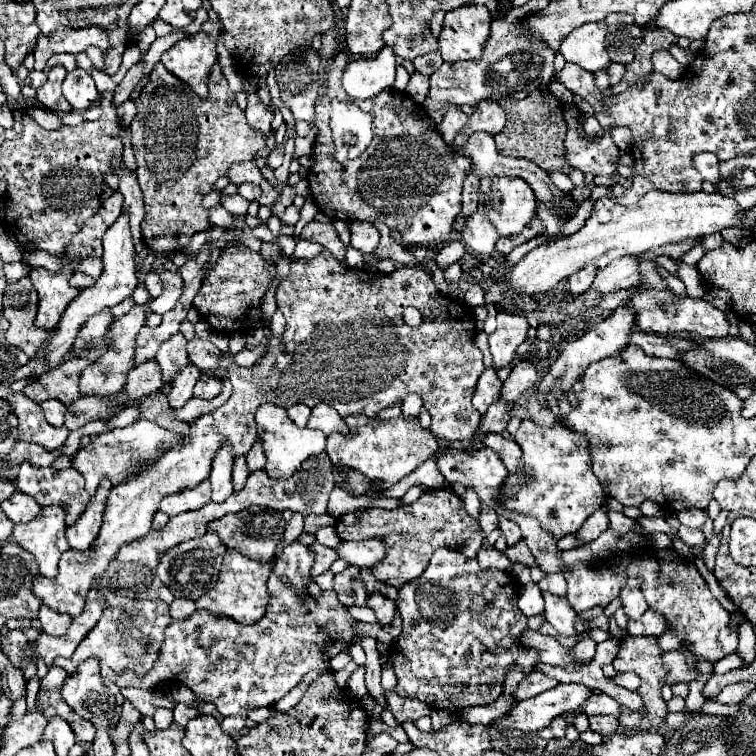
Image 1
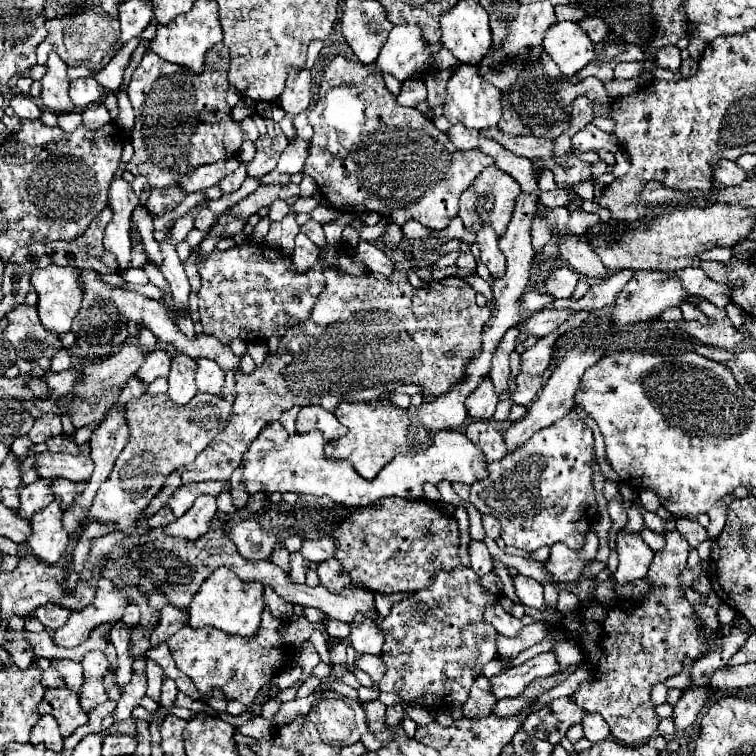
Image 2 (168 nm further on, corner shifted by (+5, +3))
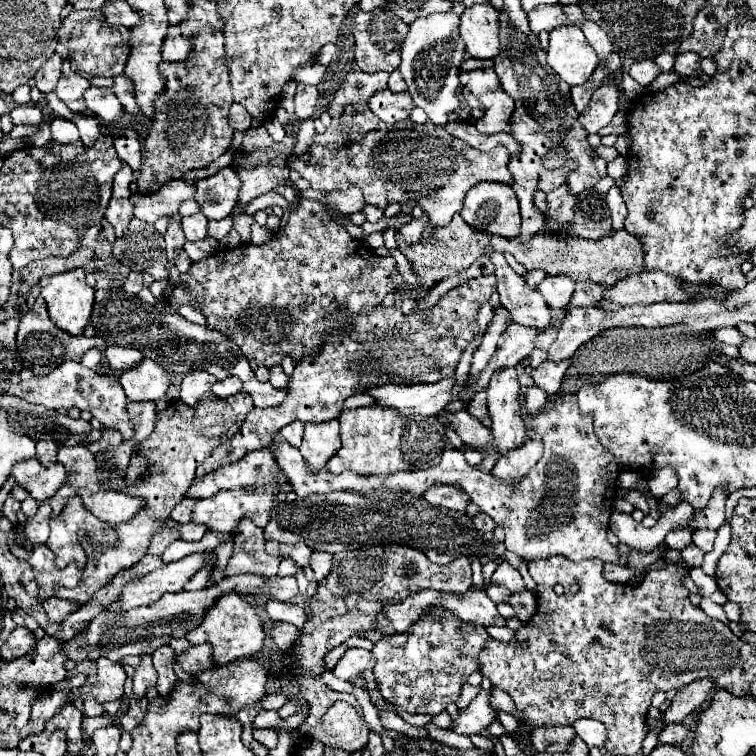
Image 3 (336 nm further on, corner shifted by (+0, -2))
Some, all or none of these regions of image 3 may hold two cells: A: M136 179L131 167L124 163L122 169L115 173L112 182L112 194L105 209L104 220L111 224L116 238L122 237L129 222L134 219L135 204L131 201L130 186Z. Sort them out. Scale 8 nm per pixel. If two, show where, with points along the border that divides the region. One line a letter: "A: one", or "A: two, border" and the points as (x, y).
A: one

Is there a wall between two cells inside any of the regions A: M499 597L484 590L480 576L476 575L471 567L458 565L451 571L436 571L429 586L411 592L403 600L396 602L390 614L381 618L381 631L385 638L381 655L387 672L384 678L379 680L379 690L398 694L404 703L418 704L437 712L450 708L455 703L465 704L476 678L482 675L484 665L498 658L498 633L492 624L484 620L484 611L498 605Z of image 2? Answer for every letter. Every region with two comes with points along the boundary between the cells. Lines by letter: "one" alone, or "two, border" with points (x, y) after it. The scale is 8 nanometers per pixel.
A: one

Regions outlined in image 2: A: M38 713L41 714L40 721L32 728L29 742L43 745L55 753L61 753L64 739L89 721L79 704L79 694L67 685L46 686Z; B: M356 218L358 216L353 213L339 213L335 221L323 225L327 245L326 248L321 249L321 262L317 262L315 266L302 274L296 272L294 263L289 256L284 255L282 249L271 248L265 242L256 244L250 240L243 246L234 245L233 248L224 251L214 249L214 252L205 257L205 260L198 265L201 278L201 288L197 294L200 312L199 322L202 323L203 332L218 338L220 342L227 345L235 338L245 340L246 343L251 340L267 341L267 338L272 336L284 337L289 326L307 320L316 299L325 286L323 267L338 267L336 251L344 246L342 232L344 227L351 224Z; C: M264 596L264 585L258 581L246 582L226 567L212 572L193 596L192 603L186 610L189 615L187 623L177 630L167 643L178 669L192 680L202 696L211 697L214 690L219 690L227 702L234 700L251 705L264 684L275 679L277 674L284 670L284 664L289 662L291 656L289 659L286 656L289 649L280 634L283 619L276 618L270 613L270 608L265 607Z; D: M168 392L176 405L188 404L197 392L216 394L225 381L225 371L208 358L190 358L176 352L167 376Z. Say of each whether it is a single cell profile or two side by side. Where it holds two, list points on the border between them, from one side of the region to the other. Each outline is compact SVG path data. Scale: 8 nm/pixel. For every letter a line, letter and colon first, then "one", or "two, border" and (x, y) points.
A: two, border (41, 715), (49, 714), (55, 720), (60, 734), (64, 738)
B: one
C: two, border (265, 607), (253, 635), (228, 634), (218, 627), (193, 627), (187, 623)
D: two, border (195, 359), (194, 383), (198, 390)

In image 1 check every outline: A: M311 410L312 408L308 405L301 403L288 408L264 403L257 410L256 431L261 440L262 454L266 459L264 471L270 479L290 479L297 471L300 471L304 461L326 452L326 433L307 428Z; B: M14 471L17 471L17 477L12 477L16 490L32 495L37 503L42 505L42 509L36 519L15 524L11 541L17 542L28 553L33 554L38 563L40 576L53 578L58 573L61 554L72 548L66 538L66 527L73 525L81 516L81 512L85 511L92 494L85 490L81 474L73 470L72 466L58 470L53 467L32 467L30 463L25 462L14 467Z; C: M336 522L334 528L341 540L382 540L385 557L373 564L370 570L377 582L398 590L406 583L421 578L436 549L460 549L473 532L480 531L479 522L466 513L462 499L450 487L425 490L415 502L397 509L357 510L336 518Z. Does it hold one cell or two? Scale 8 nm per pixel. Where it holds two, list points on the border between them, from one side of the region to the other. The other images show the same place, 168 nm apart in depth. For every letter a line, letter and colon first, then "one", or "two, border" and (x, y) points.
A: two, border (286, 408), (285, 413), (298, 426), (306, 428)
B: two, border (42, 507), (55, 503), (60, 505), (64, 509), (65, 522), (68, 525)
C: one

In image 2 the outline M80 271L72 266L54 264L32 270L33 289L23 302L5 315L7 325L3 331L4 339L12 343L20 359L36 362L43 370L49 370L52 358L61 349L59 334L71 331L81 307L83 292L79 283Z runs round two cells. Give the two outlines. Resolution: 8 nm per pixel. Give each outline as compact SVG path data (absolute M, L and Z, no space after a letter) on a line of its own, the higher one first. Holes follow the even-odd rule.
M54 264L32 270L32 287L38 297L37 314L40 323L47 330L58 334L71 331L74 318L79 313L83 297L79 283L80 271L78 268L72 268L72 266L57 266Z
M30 290L25 300L5 315L7 320L3 336L12 343L16 355L28 362L36 362L49 370L55 353L61 349L59 334L44 328L37 314L38 297Z

